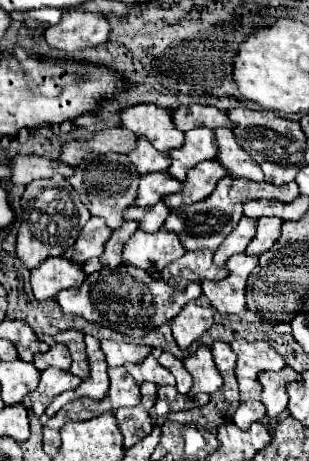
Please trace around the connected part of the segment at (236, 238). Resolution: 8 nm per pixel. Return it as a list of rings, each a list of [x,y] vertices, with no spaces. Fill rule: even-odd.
[[[243,216],[239,220],[239,224],[235,226],[235,230],[221,242],[221,246],[215,250],[215,256],[213,256],[213,262],[215,266],[225,266],[227,258],[233,256],[233,254],[239,254],[239,252],[245,252],[245,248],[249,246],[249,242],[253,240],[255,236],[255,226],[257,222],[253,218],[247,218]]]

